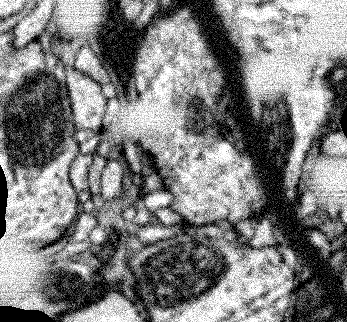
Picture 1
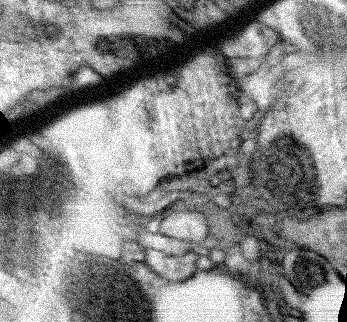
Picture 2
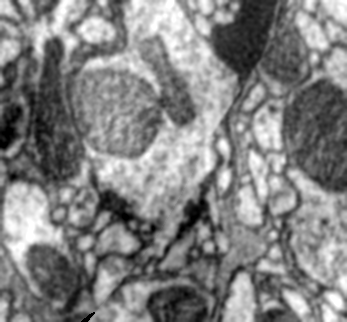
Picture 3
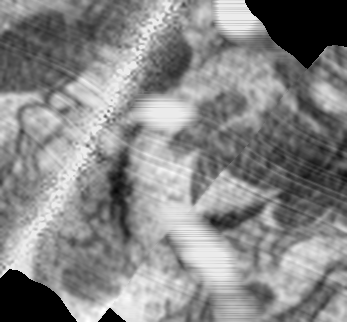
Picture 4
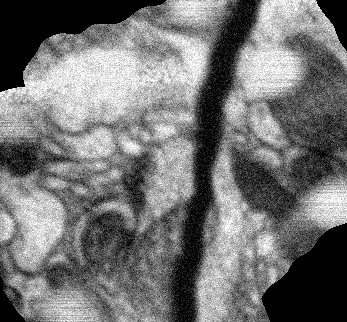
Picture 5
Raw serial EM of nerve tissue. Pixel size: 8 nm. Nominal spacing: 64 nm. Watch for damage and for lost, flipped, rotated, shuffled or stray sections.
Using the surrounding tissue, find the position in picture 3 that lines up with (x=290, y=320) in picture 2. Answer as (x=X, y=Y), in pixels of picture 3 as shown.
(x=324, y=308)

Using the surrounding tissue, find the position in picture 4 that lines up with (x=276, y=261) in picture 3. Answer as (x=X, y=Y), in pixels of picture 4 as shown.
(x=3, y=198)

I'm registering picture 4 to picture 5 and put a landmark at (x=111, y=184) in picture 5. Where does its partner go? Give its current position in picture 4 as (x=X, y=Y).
(x=246, y=230)

